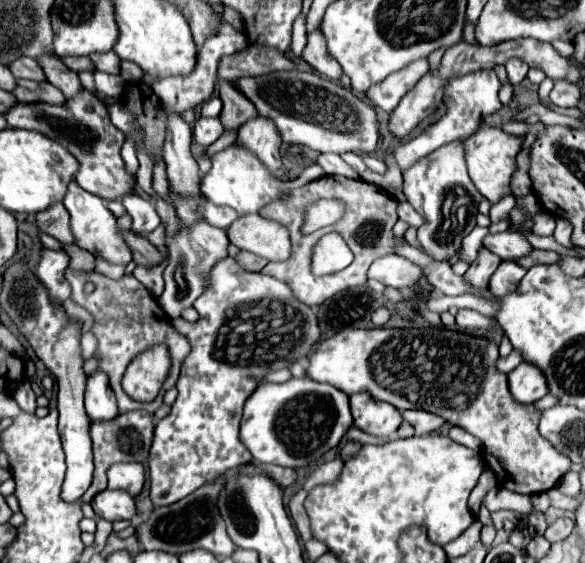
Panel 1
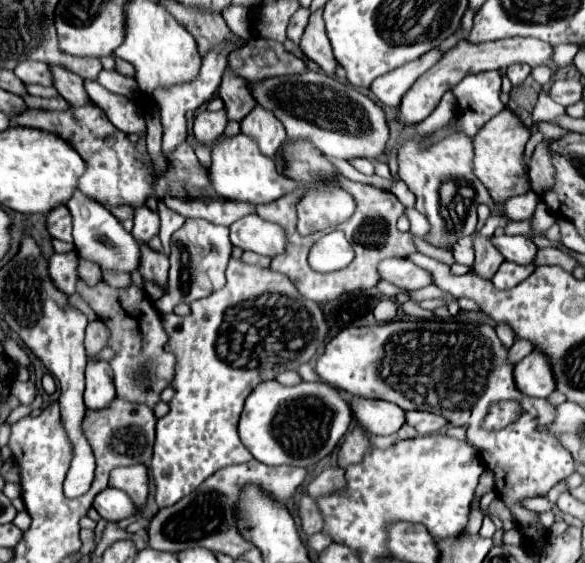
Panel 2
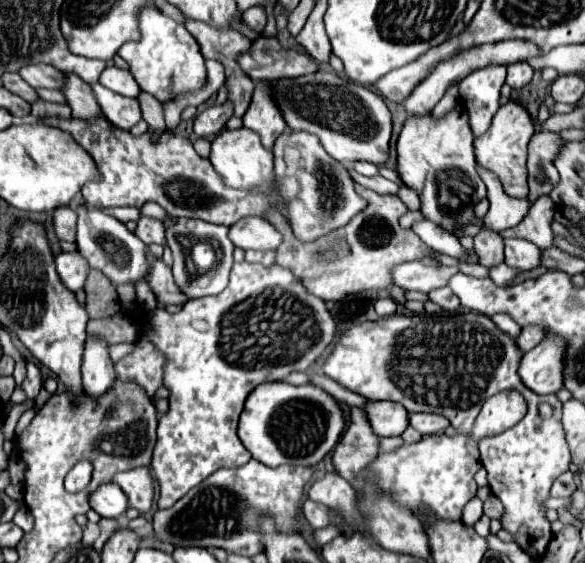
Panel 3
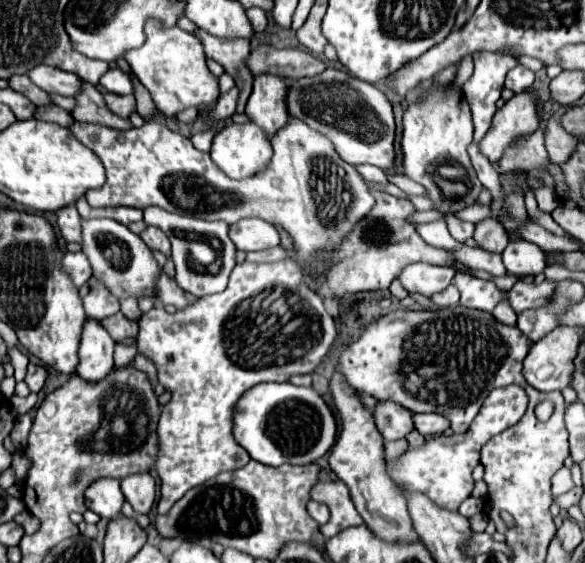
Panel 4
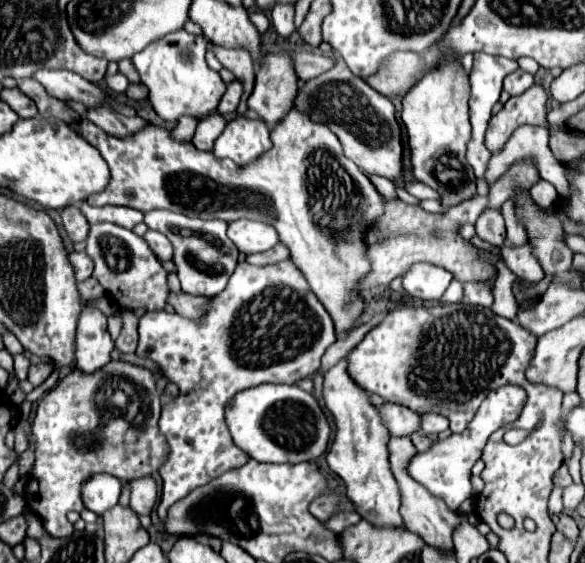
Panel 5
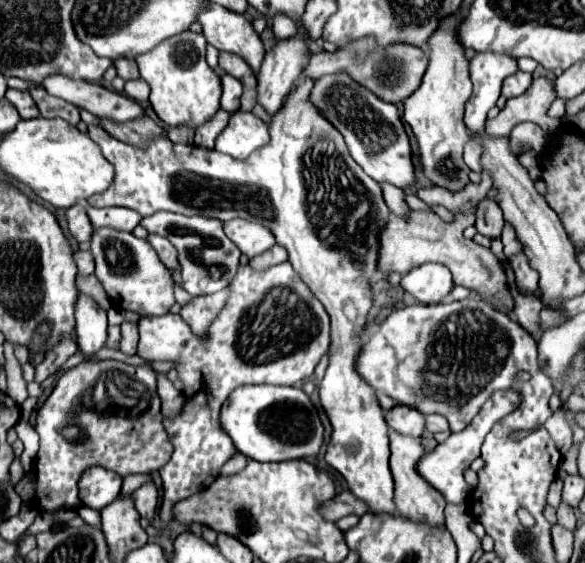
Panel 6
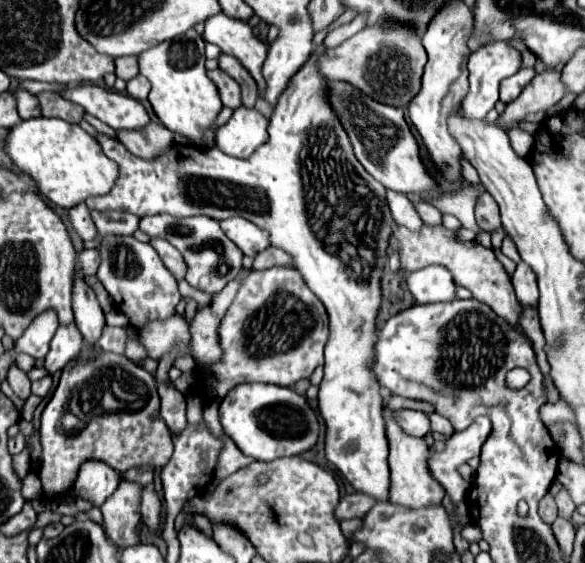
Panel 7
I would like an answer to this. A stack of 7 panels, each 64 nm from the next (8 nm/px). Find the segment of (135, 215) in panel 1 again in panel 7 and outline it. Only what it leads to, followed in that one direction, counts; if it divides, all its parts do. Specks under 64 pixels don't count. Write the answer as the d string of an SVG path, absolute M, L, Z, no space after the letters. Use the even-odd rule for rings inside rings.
M152 238L150 240L150 244L154 246L154 250L158 252L158 256L162 258L162 262L164 262L164 266L180 280L180 278L184 278L184 272L186 272L186 264L184 264L184 260L182 260L182 256L180 256L180 252L172 246L172 244L168 244L168 240L164 240L164 238Z

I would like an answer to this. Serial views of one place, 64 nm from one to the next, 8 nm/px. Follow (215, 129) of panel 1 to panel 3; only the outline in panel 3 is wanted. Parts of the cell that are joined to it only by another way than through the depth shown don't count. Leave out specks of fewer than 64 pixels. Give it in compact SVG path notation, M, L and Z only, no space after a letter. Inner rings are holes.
M226 102L222 106L208 106L204 112L200 112L194 120L194 134L198 138L212 140L224 130L224 124L232 116L232 106Z

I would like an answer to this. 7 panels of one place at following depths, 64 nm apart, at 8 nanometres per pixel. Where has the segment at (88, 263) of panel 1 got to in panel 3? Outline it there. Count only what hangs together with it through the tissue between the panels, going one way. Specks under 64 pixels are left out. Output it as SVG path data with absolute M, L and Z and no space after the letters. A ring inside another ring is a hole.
M90 268L84 290L88 296L86 310L88 310L90 318L106 318L106 316L112 316L120 310L118 294L112 288L110 280L102 272Z

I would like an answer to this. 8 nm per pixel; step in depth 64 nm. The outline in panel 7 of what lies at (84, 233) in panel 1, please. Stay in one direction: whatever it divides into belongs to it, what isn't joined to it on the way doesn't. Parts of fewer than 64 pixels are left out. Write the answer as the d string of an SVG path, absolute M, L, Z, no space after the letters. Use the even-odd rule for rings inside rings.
M100 236L96 250L100 254L96 276L112 296L116 308L128 314L134 328L140 330L148 320L164 320L174 314L174 308L180 302L176 278L162 264L150 244L138 242L134 236Z

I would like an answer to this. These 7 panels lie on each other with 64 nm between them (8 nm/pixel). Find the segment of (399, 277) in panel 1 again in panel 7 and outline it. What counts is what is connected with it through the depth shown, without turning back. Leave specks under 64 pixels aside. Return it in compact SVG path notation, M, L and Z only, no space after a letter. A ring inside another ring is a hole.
M426 266L406 276L408 290L416 302L448 302L456 298L456 284L448 268Z

